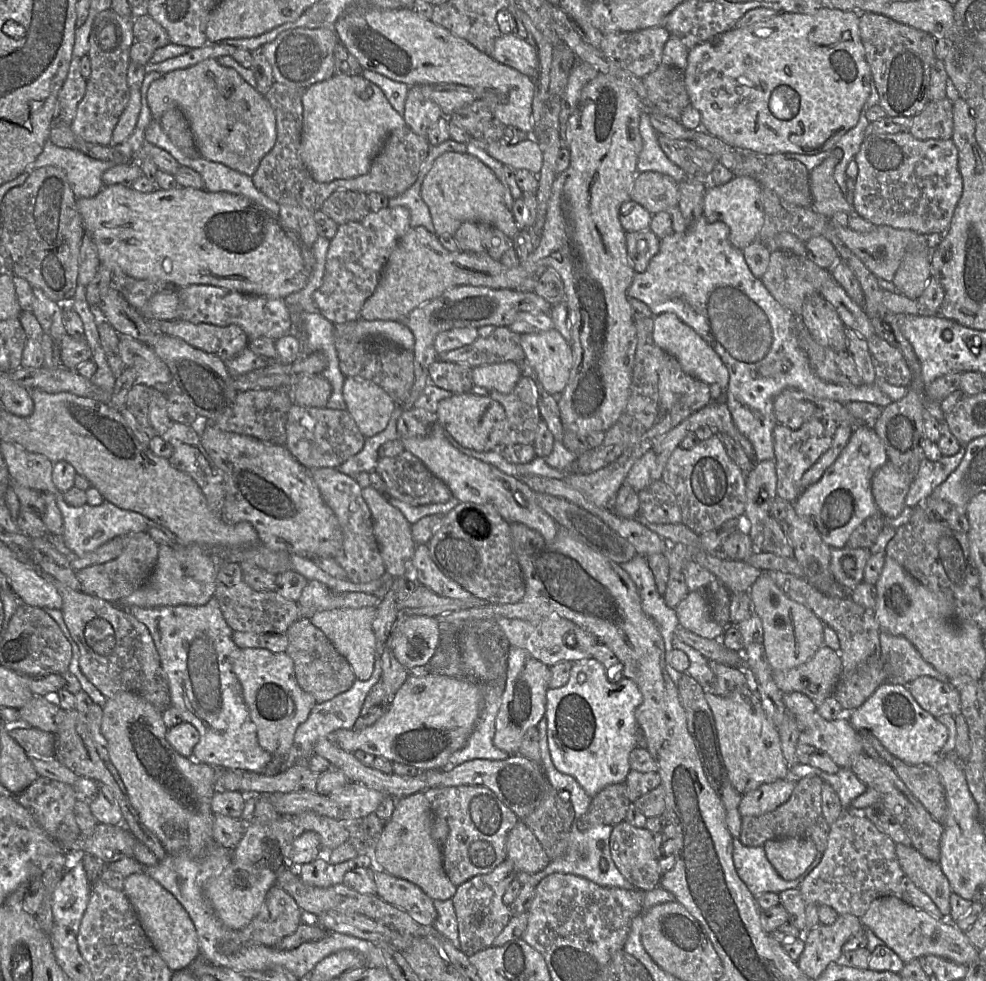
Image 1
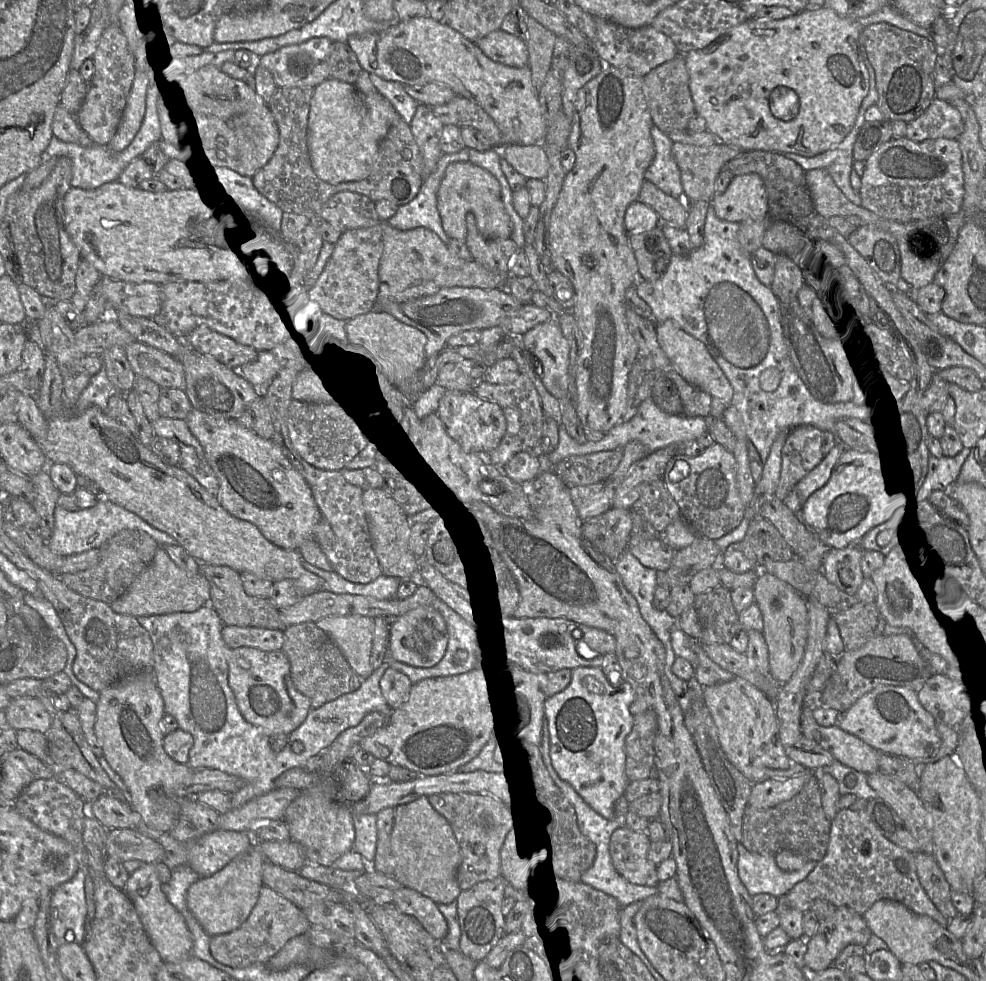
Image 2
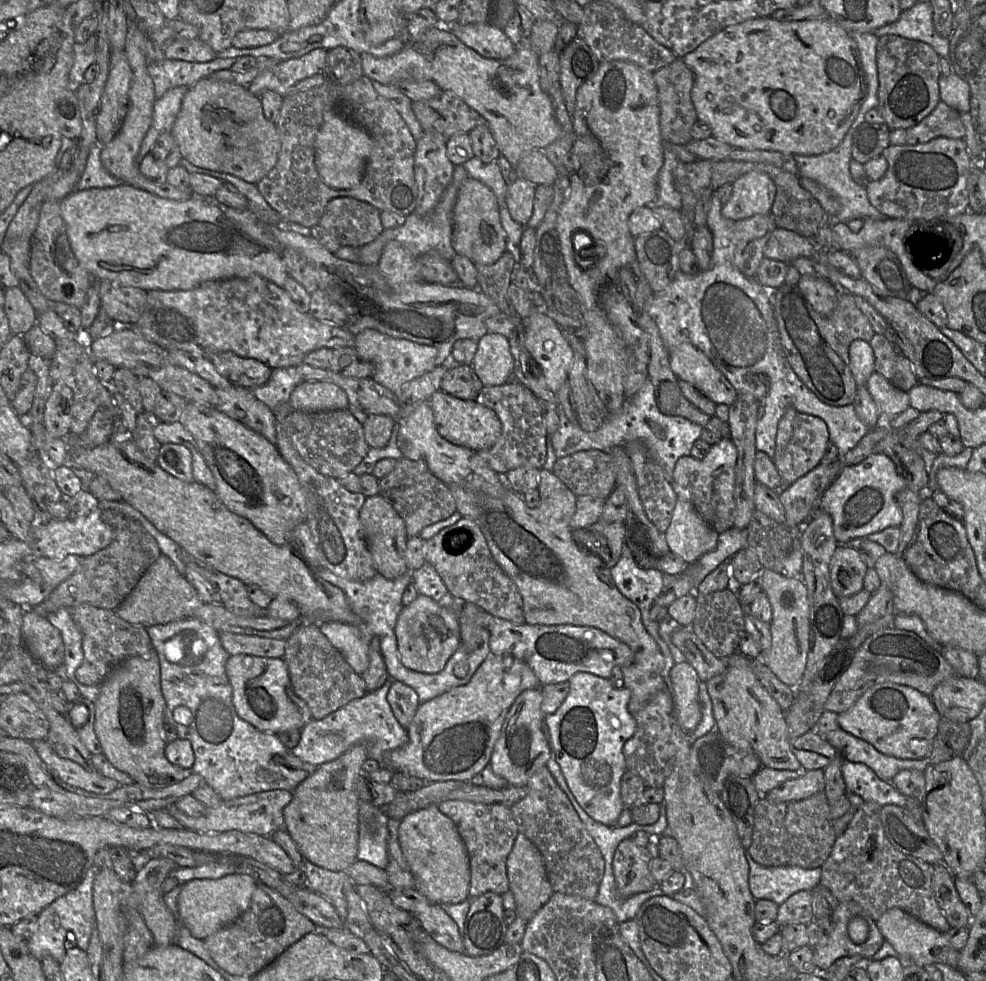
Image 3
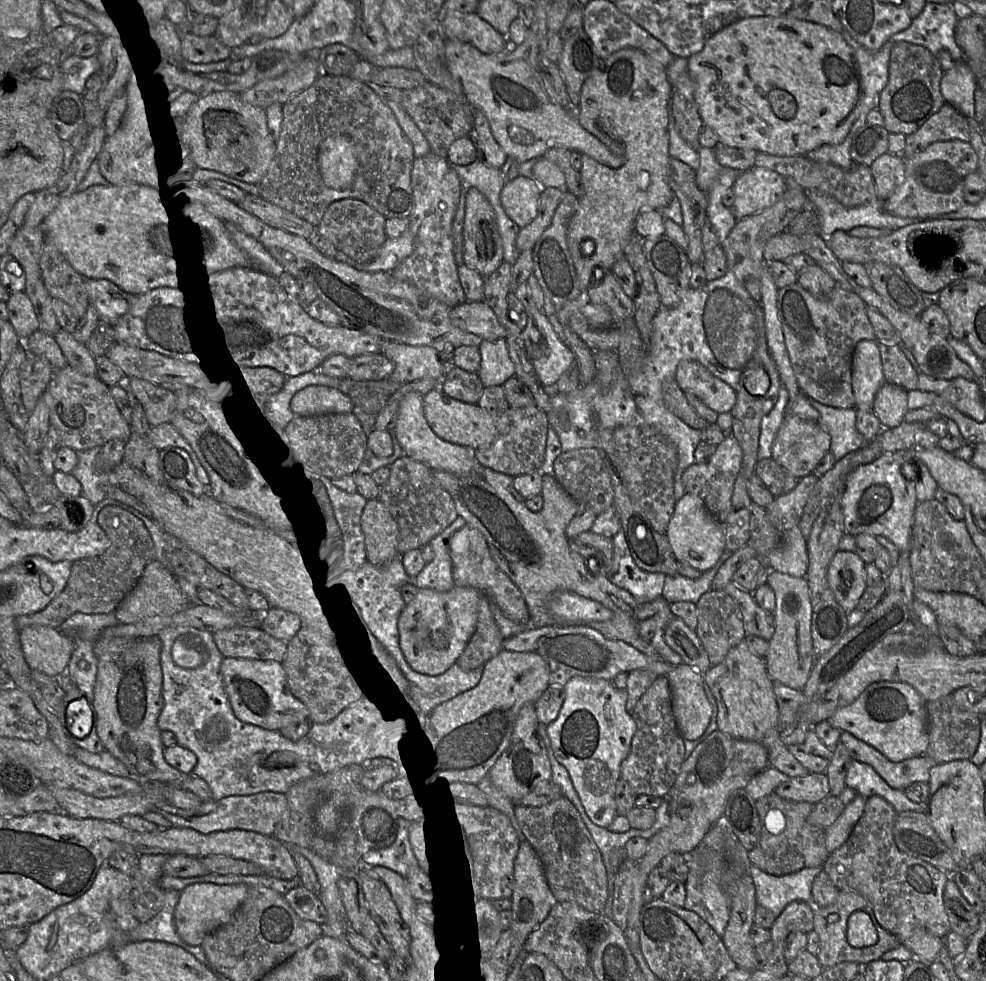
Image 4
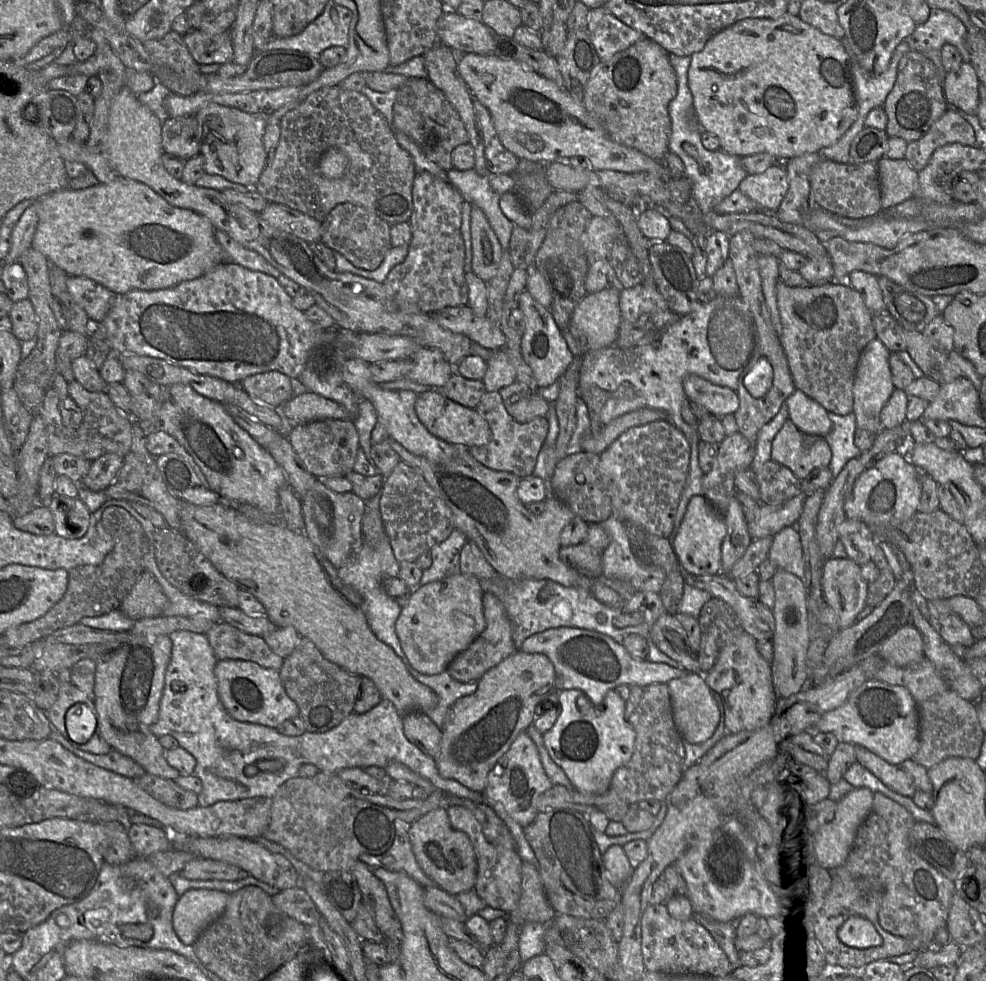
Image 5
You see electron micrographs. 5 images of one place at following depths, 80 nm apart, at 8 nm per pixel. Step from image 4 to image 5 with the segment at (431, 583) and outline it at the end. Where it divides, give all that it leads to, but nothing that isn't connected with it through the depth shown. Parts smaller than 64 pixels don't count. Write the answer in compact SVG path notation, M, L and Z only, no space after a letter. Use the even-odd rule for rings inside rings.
M453 529L450 535L440 544L431 549L432 564L422 572L421 585L444 579L460 573L460 553L467 539L458 529Z

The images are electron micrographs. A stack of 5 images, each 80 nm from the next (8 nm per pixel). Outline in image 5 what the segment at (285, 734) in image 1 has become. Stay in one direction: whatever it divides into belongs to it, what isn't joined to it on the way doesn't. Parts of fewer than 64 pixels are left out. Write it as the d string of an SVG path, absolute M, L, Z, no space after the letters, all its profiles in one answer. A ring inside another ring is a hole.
M218 660L214 668L220 701L235 720L278 728L285 720L299 716L297 704L286 694L279 671L252 661Z

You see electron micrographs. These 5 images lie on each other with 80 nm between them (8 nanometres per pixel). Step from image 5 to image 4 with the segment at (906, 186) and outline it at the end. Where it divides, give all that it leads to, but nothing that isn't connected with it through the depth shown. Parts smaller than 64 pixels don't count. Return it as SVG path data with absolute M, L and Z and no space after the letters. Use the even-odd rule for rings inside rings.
M885 153L869 167L874 179L876 197L883 202L904 180L904 158L902 155Z

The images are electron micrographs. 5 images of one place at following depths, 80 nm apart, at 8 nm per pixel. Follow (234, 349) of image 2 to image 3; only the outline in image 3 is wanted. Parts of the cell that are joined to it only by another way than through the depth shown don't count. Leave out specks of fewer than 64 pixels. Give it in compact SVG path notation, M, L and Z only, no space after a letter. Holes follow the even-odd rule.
M217 352L207 358L231 383L248 389L264 385L272 372L265 363L233 352Z

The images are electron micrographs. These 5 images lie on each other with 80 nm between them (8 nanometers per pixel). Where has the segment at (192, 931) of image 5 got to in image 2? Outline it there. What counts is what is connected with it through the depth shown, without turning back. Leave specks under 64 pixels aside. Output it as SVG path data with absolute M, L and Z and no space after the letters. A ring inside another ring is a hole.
M249 833L248 847L215 874L193 883L186 895L187 906L203 930L212 938L239 928L249 917L258 901L262 881L262 869L267 861L256 835Z

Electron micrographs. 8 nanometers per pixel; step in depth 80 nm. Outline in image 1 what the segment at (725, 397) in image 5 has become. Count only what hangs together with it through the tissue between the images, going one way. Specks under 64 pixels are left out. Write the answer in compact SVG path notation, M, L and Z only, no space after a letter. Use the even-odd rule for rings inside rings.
M662 313L654 318L653 339L665 352L675 357L682 369L709 385L718 384L725 391L729 385L729 373L720 357L712 347L673 313Z

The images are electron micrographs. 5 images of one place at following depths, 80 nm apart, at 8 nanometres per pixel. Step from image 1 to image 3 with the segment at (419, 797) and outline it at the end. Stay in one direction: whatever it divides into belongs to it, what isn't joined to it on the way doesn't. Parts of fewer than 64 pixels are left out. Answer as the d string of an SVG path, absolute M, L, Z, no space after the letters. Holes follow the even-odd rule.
M430 804L402 818L398 829L398 840L403 856L414 876L415 889L431 903L456 904L469 898L471 873L465 844L453 820L443 814L437 804Z

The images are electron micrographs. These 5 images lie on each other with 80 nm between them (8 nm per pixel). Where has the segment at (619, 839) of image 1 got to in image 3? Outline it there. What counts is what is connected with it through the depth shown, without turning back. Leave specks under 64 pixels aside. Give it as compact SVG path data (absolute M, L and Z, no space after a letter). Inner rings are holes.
M630 838L619 843L612 862L619 897L626 899L657 885L649 870L652 857L653 842L648 848L637 846Z

